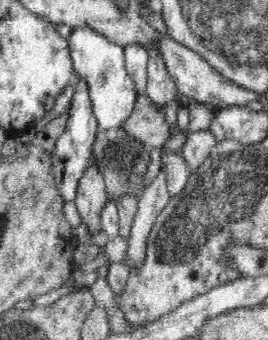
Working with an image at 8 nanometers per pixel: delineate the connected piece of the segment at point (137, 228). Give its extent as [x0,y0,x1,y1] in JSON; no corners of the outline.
[123,169,171,270]

